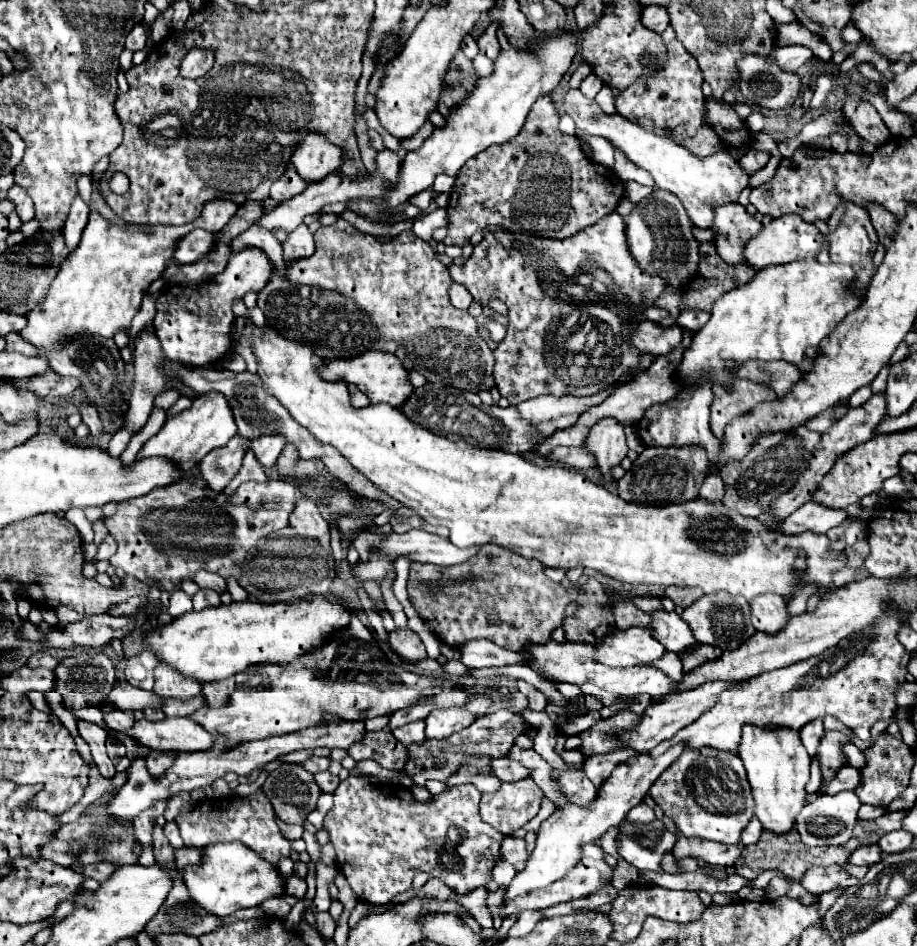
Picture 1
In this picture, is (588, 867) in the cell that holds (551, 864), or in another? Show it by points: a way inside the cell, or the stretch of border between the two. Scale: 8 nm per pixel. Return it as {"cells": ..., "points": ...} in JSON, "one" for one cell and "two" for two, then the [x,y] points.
{"cells":"two","points":[[511,901],[516,899],[516,897],[527,895],[536,889],[549,887],[556,881],[563,879],[582,860],[582,847],[597,842]]}

